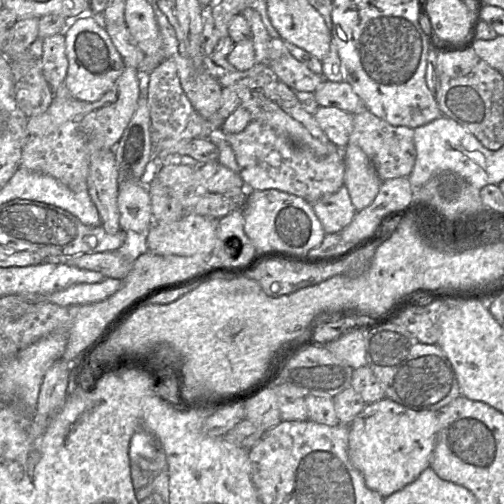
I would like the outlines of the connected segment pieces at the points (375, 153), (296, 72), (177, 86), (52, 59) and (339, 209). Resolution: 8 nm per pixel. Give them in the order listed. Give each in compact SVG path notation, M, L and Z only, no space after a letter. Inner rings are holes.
M368 109L353 116L353 131L348 144L360 147L371 160L382 181L398 177L408 177L416 160L414 129L406 126L393 126L377 117Z
M271 38L268 44L267 64L277 77L294 91L312 92L326 79L316 74L293 57L284 44Z
M165 59L155 70L153 70L148 76L148 89L147 89L147 99L148 99L148 104L149 104L149 110L150 110L150 116L151 116L151 141L152 141L152 146L153 146L153 156L154 156L154 147L156 146L157 143L162 142L167 139L174 139L174 140L191 140L198 138L201 132L201 118L198 116L197 112L193 108L190 100L186 96L181 83L180 83L180 78L178 75L178 70L175 62L171 59Z
M58 33L42 40L41 66L43 76L52 90L65 83L68 60L64 34Z
M344 185L336 192L325 195L311 204L326 234L342 231L357 213L348 189Z

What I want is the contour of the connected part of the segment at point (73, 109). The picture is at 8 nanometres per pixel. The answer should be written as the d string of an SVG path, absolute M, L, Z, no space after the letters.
M128 65L112 88L96 102L53 96L44 113L28 118L20 167L52 176L72 191L87 190L92 154L101 149L115 149L134 115L139 97L140 72Z

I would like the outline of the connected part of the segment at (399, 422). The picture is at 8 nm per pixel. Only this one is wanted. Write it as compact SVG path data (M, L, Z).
M389 398L367 404L349 425L348 453L366 486L382 497L415 481L430 467L438 424L436 411L416 411Z

